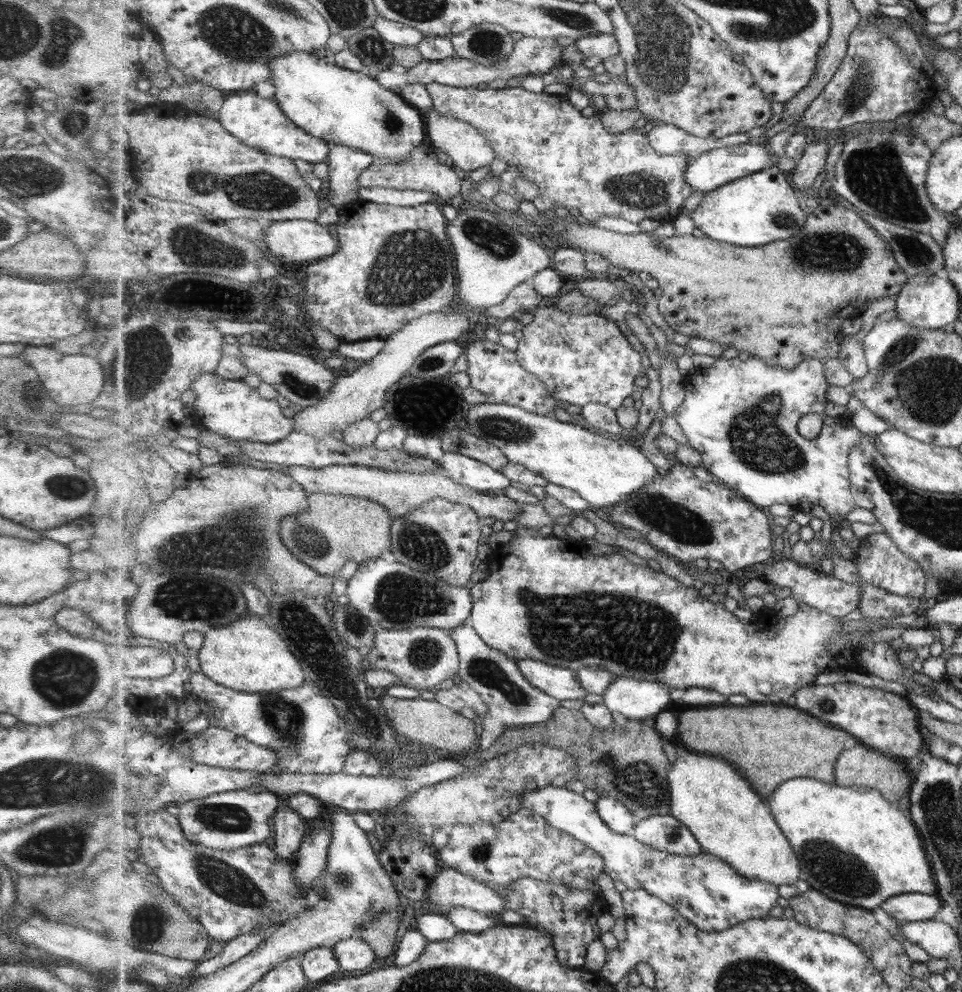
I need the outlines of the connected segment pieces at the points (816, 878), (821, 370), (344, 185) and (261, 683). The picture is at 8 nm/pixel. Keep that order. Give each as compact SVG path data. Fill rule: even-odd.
M797 778L775 790L769 806L800 858L809 888L870 911L900 894L936 894L938 886L921 832L912 816L905 816L880 790Z
M737 357L731 360L719 358L717 363L711 366L711 368L697 368L693 374L689 373L689 376L686 375L685 401L681 403L681 407L677 409L674 418L683 430L689 444L703 455L702 467L711 473L718 482L724 483L731 489L739 491L749 502L753 502L753 504L761 508L767 508L767 506L773 506L773 504L788 504L798 509L799 504L803 504L803 502L810 502L812 505L819 504L829 514L831 526L833 527L834 533L836 533L840 528L840 520L838 518L840 518L840 516L847 518L847 514L853 512L857 507L856 499L852 493L852 474L849 470L848 461L850 452L854 449L854 446L858 446L861 439L864 438L864 433L861 432L859 428L855 428L846 416L833 417L828 415L825 415L823 430L819 438L805 438L805 436L798 431L798 424L803 416L811 413L823 414L823 412L825 412L825 406L827 406L828 403L828 388L828 375L825 371L824 362L816 359L801 363L801 365L797 366L793 371L785 371L785 368L779 367L779 365L769 365L769 363L765 363L765 360L754 357L751 357L745 362L741 362Z
M329 143L330 166L328 182L324 182L324 195L338 210L345 204L360 198L360 176L373 164L375 157L362 149Z
M254 614L204 633L203 648L196 652L196 655L199 657L201 670L209 678L233 690L253 693L279 692L280 690L297 688L308 682L308 674L304 671L304 666L297 655L293 654L287 640L269 622L263 622L263 619Z

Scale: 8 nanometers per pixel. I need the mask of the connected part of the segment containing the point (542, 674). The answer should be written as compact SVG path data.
M534 658L523 659L519 662L521 672L533 686L543 692L553 695L557 700L583 699L588 691L581 686L576 671L538 661Z

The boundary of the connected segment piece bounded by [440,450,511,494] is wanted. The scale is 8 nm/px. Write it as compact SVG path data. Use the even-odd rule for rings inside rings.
M443 450L440 464L441 469L447 471L454 481L480 493L500 493L511 486L511 481L500 471L461 453Z

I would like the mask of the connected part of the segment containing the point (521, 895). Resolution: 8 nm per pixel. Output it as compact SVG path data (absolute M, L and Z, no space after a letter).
M523 878L513 882L511 886L495 886L493 882L482 882L482 884L504 896L506 909L514 910L524 916L524 924L529 924L531 927L540 926L546 932L550 932L553 935L557 958L561 963L574 969L585 966L589 946L601 936L597 920L605 909L605 900L598 890L569 888L561 884L541 882L535 878Z

